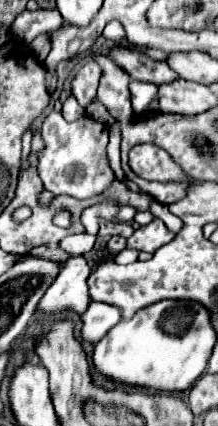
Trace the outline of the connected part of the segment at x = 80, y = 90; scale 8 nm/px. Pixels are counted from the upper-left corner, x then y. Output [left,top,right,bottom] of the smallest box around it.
[71,62,101,108]

